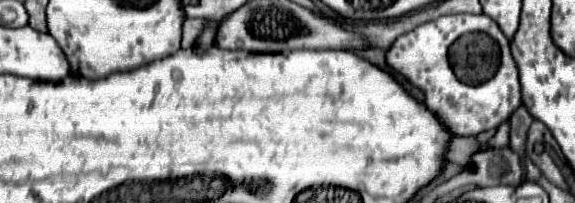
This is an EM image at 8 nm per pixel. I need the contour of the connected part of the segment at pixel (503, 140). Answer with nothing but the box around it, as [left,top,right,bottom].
[488,120,510,148]

